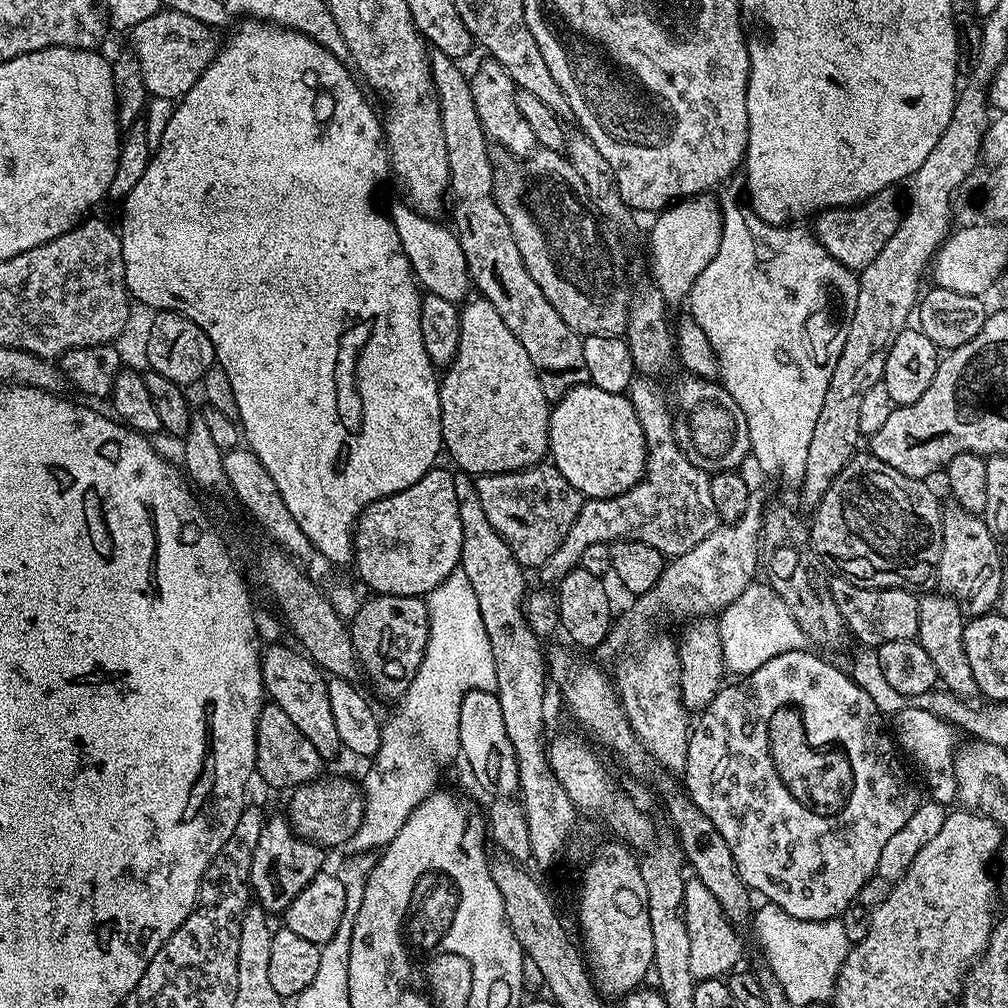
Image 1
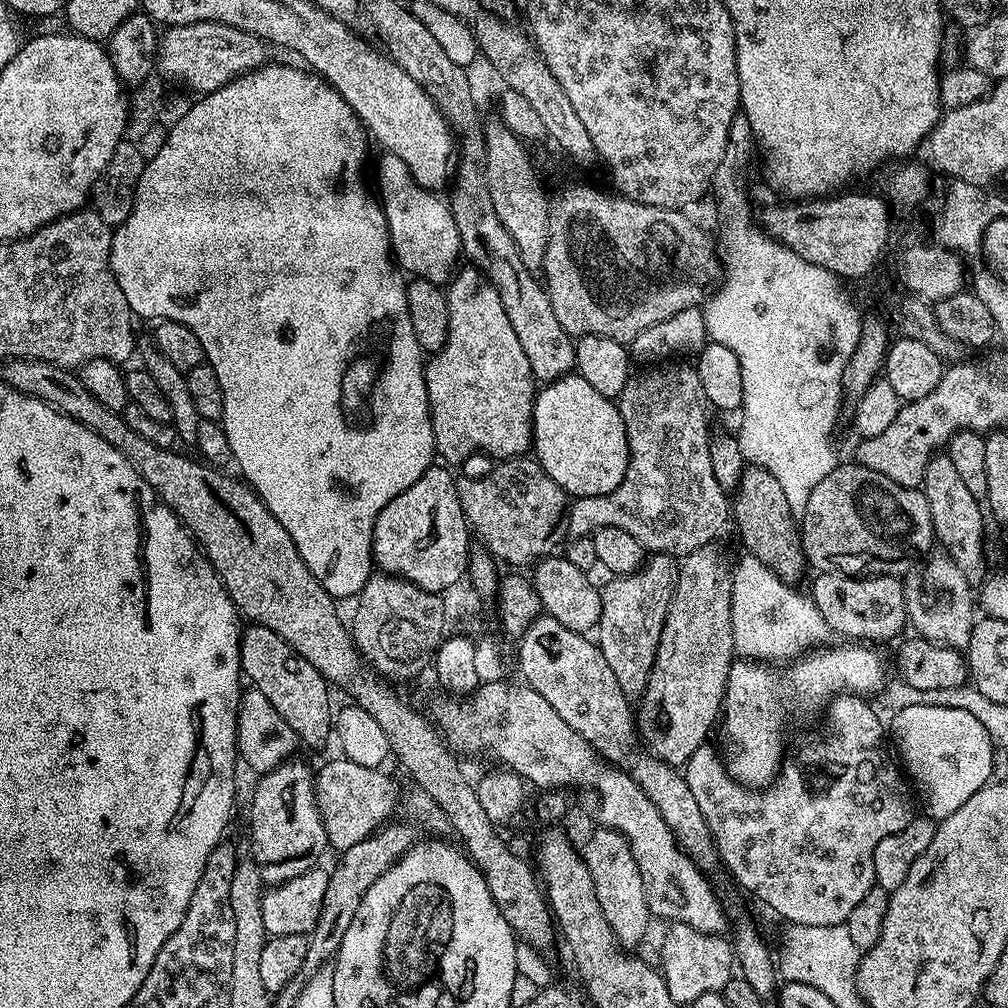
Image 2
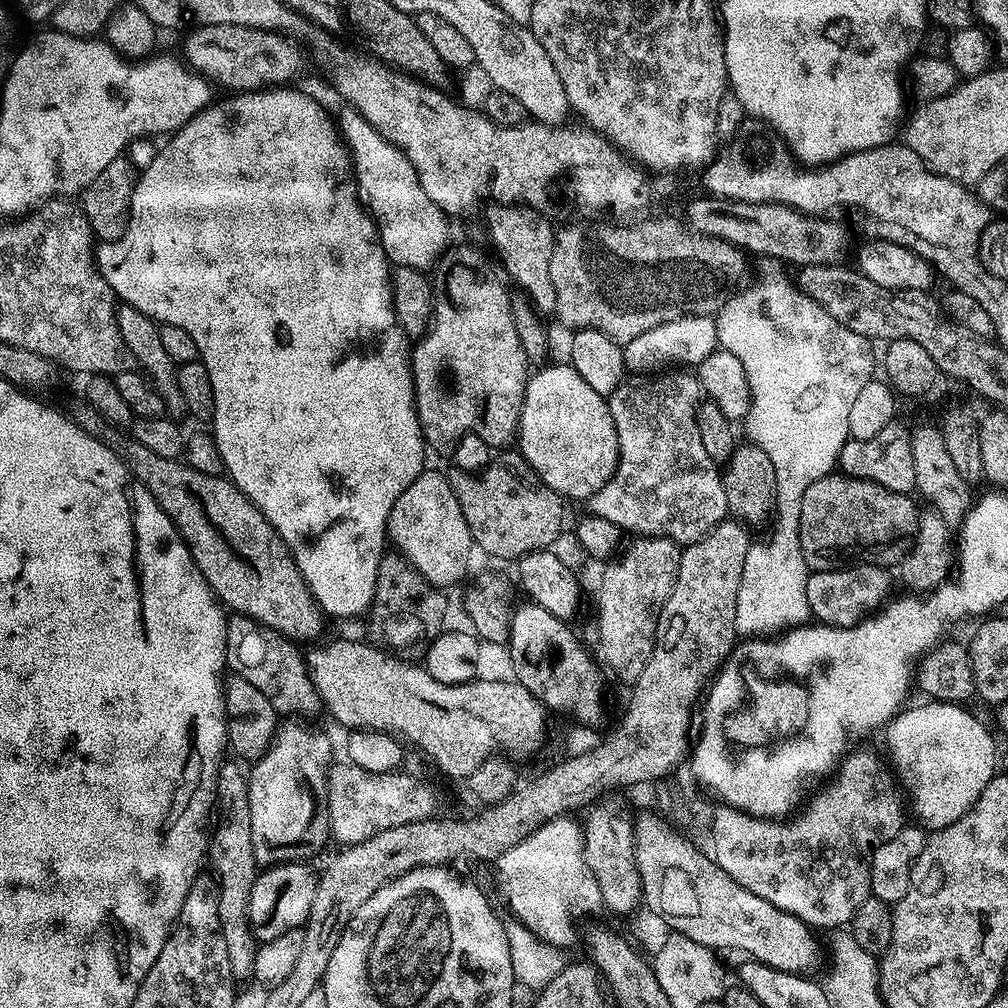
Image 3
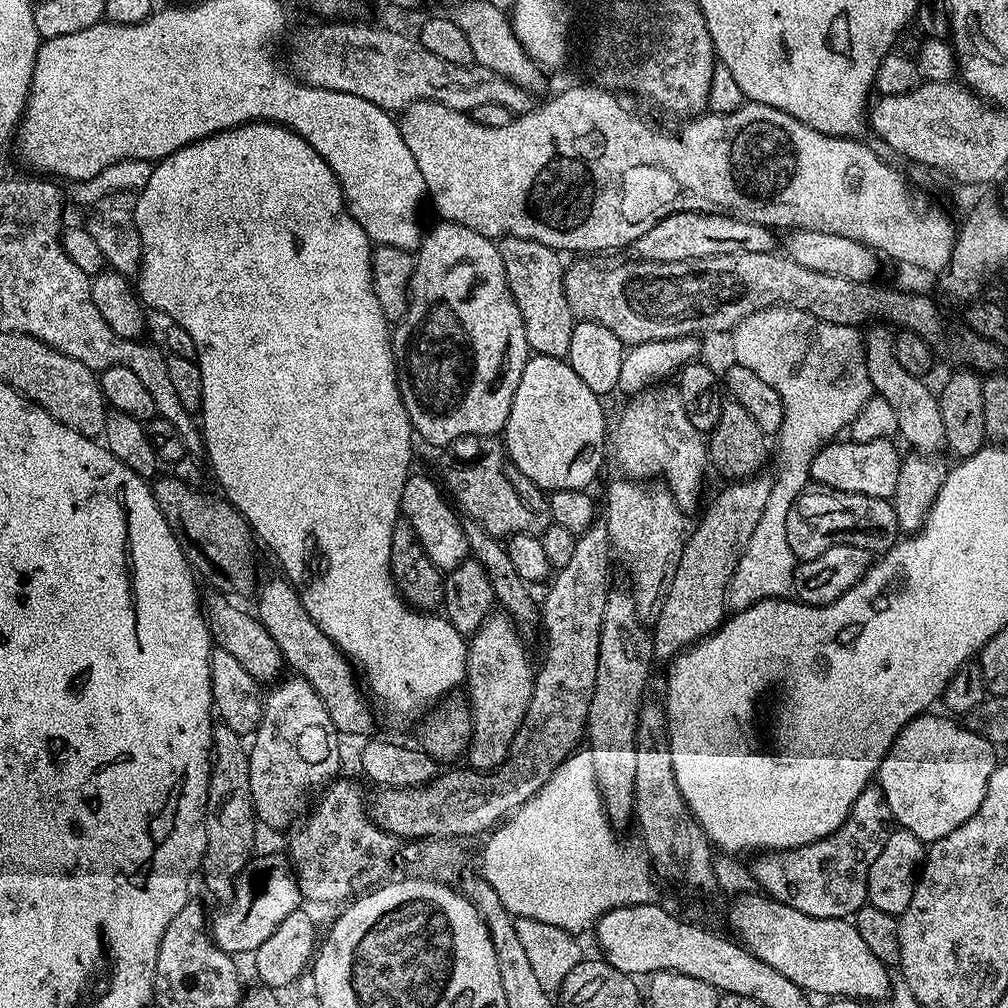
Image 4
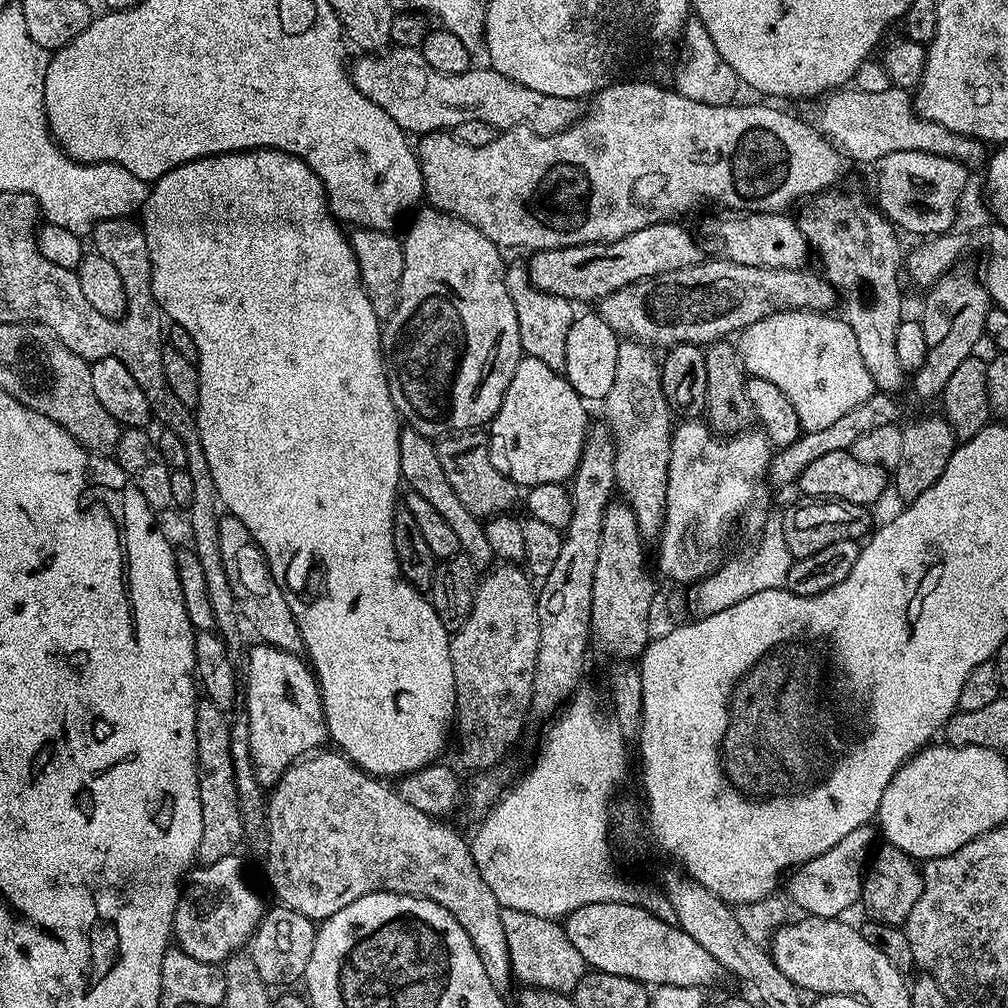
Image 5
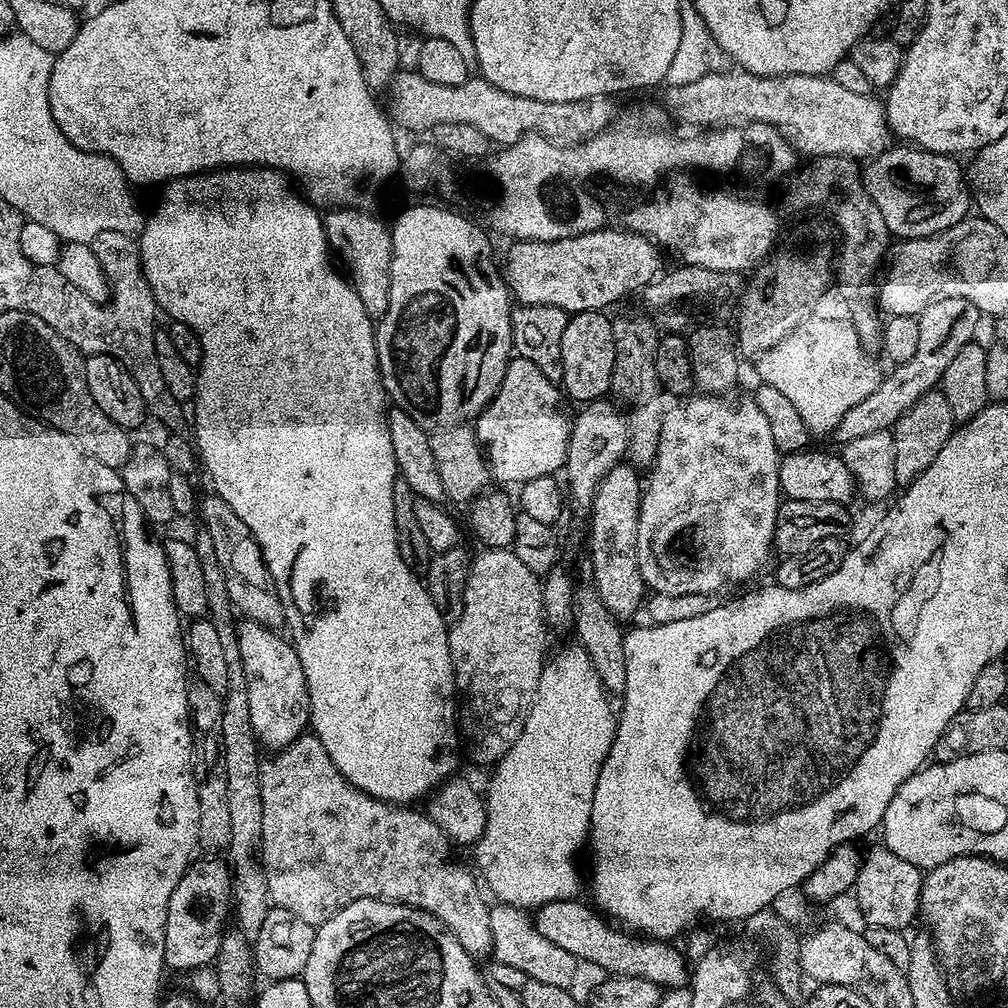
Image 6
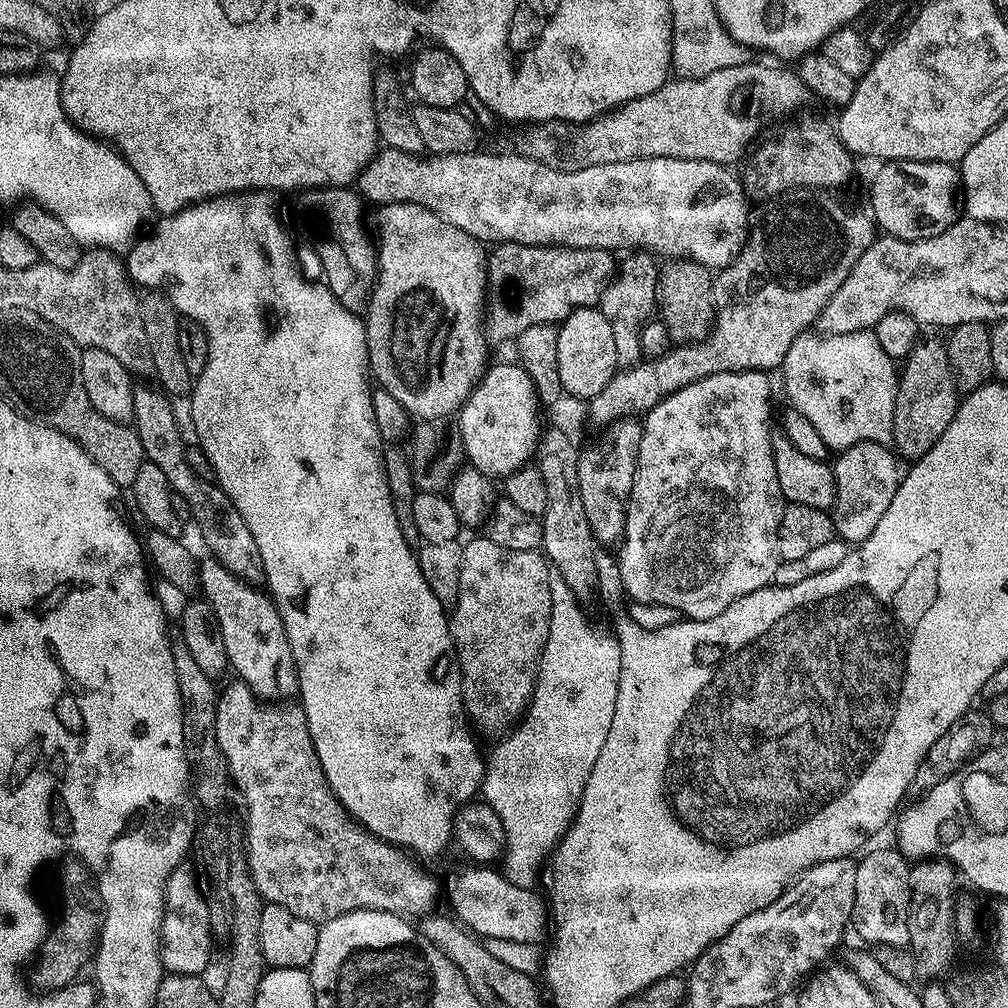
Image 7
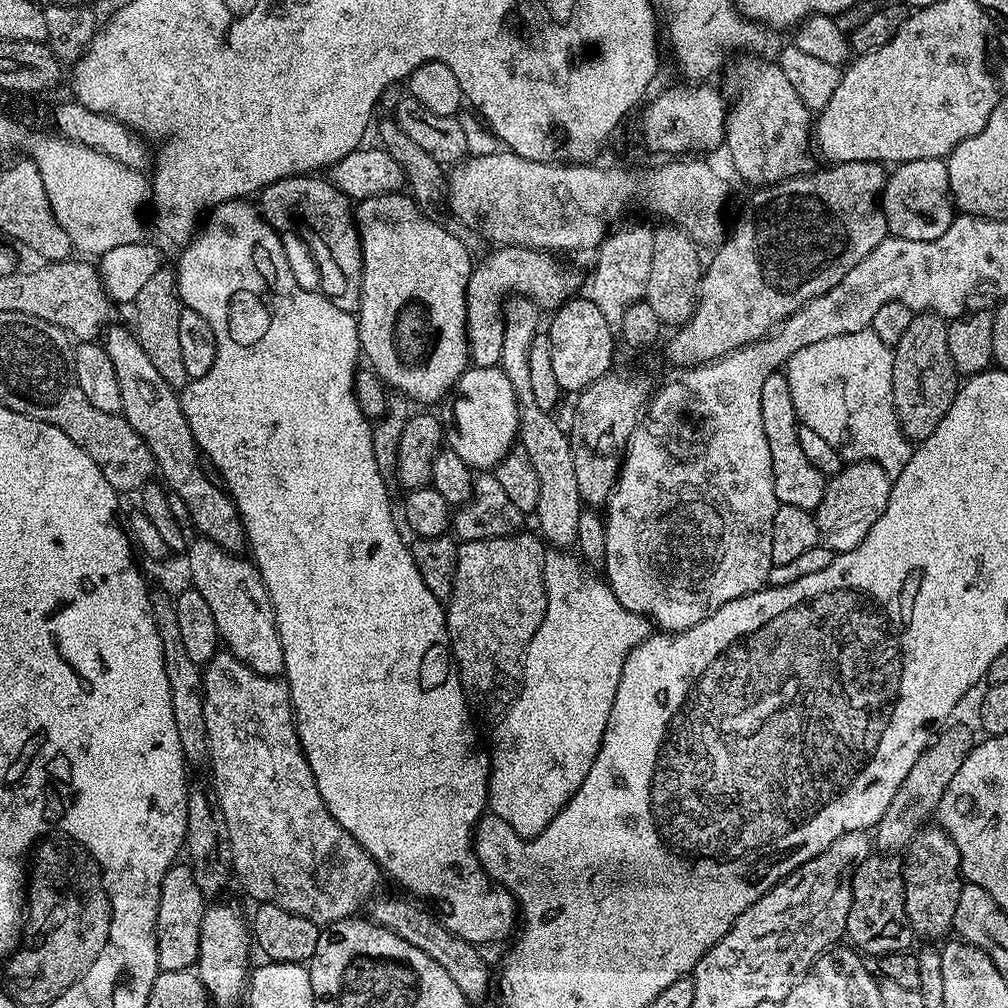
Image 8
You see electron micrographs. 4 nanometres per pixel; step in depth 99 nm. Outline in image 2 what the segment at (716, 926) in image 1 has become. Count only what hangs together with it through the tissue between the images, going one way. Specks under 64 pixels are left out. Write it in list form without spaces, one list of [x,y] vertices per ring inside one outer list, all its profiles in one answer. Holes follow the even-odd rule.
[[[672,924],[669,929],[664,936],[664,945],[660,948],[659,967],[666,982],[666,990],[670,990],[670,998],[674,998],[674,1002],[681,1006],[690,1006],[702,998],[702,994],[723,993],[726,982],[734,978],[731,943],[723,935],[699,932],[685,924]]]

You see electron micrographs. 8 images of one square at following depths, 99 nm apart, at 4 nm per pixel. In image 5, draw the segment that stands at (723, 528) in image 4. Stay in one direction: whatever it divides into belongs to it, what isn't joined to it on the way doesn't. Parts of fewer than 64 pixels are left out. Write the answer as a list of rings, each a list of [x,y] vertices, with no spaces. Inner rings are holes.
[[[877,391],[866,402],[854,406],[854,410],[842,414],[842,418],[836,419],[832,425],[826,426],[823,430],[804,432],[790,446],[776,448],[772,454],[772,461],[768,464],[767,483],[772,486],[775,484],[795,485],[799,481],[802,470],[806,470],[810,462],[822,458],[822,454],[847,452],[854,442],[858,442],[858,438],[862,438],[862,434],[870,434],[870,430],[878,430],[878,426],[897,423],[901,418],[899,417],[900,404],[896,399],[895,395]]]

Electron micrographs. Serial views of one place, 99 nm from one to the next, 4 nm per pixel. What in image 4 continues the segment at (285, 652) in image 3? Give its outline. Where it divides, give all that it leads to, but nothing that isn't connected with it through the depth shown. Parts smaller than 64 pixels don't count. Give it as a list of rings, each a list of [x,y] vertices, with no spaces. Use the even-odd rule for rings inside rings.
[[[219,590],[203,593],[202,607],[206,613],[208,633],[212,635],[213,645],[224,648],[226,654],[234,654],[234,658],[238,658],[238,662],[242,662],[242,666],[246,666],[248,673],[260,681],[261,685],[271,685],[277,679],[275,676],[280,671],[285,671],[283,654],[278,650],[274,638],[270,638],[266,626],[262,626],[255,615],[247,616],[238,605],[231,604],[228,600],[231,599]]]

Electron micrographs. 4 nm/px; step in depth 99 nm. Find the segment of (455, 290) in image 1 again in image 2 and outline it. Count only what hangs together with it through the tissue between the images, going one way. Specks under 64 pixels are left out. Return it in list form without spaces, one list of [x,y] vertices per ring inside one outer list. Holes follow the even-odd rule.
[[[391,154],[381,157],[378,203],[383,208],[388,223],[395,263],[403,271],[405,268],[406,271],[412,272],[408,274],[413,277],[441,286],[447,285],[457,267],[456,259],[461,259],[462,256],[458,226],[454,226],[451,207],[445,201],[443,204],[436,197],[439,195],[435,191],[420,185],[412,177],[402,158]]]

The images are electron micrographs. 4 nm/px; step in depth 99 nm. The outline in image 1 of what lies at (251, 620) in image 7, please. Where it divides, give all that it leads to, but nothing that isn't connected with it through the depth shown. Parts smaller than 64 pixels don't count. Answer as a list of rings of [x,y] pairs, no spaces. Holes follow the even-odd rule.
[[[269,815],[262,826],[262,835],[254,850],[254,862],[250,866],[250,892],[255,903],[269,914],[283,914],[306,890],[306,886],[325,867],[325,849],[297,834],[283,815]]]

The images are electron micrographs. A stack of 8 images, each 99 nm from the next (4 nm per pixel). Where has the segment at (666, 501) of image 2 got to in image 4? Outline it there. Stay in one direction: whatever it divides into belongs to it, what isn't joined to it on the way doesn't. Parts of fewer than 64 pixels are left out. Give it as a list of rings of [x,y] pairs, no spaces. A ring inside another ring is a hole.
[[[653,386],[649,389],[644,389],[644,391],[640,393],[635,393],[632,397],[629,397],[627,400],[629,400],[629,402],[623,408],[618,418],[616,428],[614,430],[614,454],[616,456],[616,462],[619,468],[623,471],[621,473],[629,479],[650,480],[653,479],[653,475],[664,478],[666,480],[664,481],[665,485],[668,491],[671,493],[672,497],[675,498],[677,506],[679,506],[682,512],[686,514],[691,514],[691,512],[697,508],[700,502],[699,496],[702,490],[702,486],[704,484],[704,476],[706,474],[706,470],[708,471],[710,466],[710,457],[708,455],[707,443],[705,442],[703,435],[697,430],[695,426],[691,425],[690,423],[690,418],[686,414],[684,405],[682,405],[680,393],[677,392],[675,387],[672,386]]]

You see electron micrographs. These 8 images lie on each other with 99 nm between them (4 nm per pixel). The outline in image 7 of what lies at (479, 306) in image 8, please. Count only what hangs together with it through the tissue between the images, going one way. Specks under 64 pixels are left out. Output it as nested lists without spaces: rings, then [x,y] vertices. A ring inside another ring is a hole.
[[[497,243],[488,256],[489,301],[500,300],[508,312],[499,312],[489,307],[486,312],[486,331],[493,341],[515,341],[522,330],[532,324],[554,324],[567,318],[576,308],[591,308],[599,305],[600,296],[608,289],[618,271],[618,260],[607,248],[568,248],[555,244],[506,244]]]

